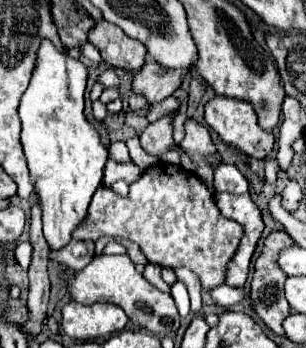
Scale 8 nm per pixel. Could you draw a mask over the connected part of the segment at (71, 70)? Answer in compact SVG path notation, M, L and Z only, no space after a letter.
M48 39L42 41L38 49L36 69L32 73L32 81L24 91L18 107L18 115L22 119L22 147L24 157L34 181L34 193L38 197L38 205L42 209L44 237L52 251L60 251L70 243L72 231L86 219L86 209L90 199L104 177L104 165L108 161L108 149L102 145L96 129L84 117L84 89L86 89L86 67L72 59L68 53L58 51Z

